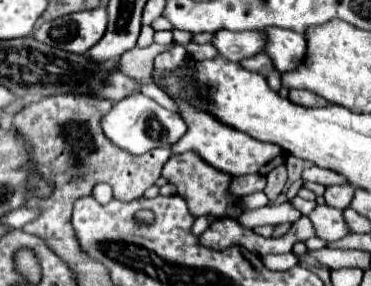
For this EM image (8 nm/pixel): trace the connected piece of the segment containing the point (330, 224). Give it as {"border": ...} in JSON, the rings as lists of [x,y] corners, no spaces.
{"border":[[[316,206],[310,214],[308,214],[310,222],[314,224],[316,236],[322,240],[338,240],[344,238],[348,234],[348,226],[342,218],[342,210],[338,208],[330,208],[330,206]]]}

